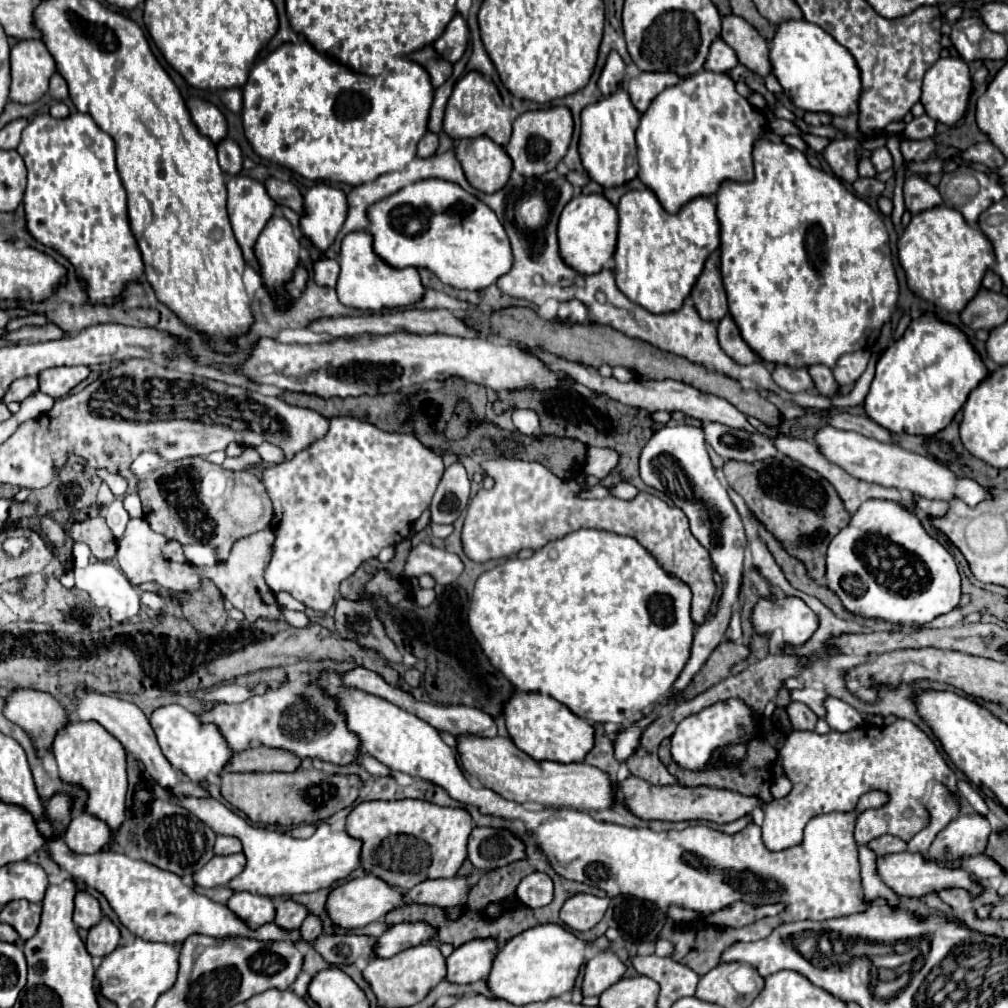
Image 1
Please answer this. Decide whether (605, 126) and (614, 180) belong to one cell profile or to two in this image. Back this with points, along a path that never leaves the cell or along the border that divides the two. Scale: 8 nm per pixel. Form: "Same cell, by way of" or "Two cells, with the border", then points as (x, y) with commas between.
Same cell, by way of (621, 149)

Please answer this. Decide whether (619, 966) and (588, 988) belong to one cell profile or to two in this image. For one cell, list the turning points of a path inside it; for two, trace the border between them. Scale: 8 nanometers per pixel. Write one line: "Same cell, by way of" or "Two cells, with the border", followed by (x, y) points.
Same cell, by way of (598, 976), (587, 981)

